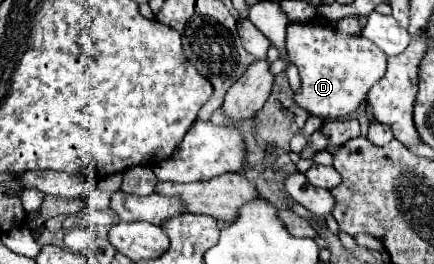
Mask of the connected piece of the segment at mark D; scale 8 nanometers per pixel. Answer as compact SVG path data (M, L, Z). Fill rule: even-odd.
M326 20L288 22L286 50L300 72L300 90L294 92L294 100L318 118L346 118L356 112L366 102L372 84L386 72L386 54L372 40L342 34Z

